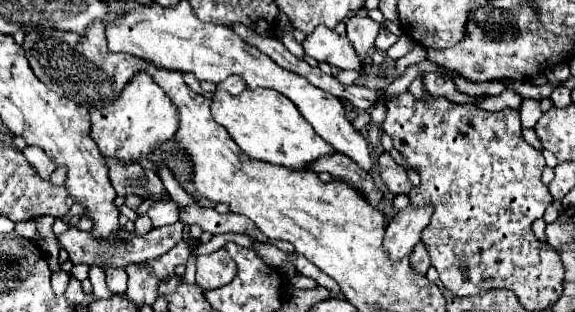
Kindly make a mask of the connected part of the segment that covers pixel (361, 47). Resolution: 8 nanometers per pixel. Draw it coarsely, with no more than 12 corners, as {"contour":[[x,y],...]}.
{"contour":[[355,16],[347,38],[361,60],[375,46],[381,24]]}

